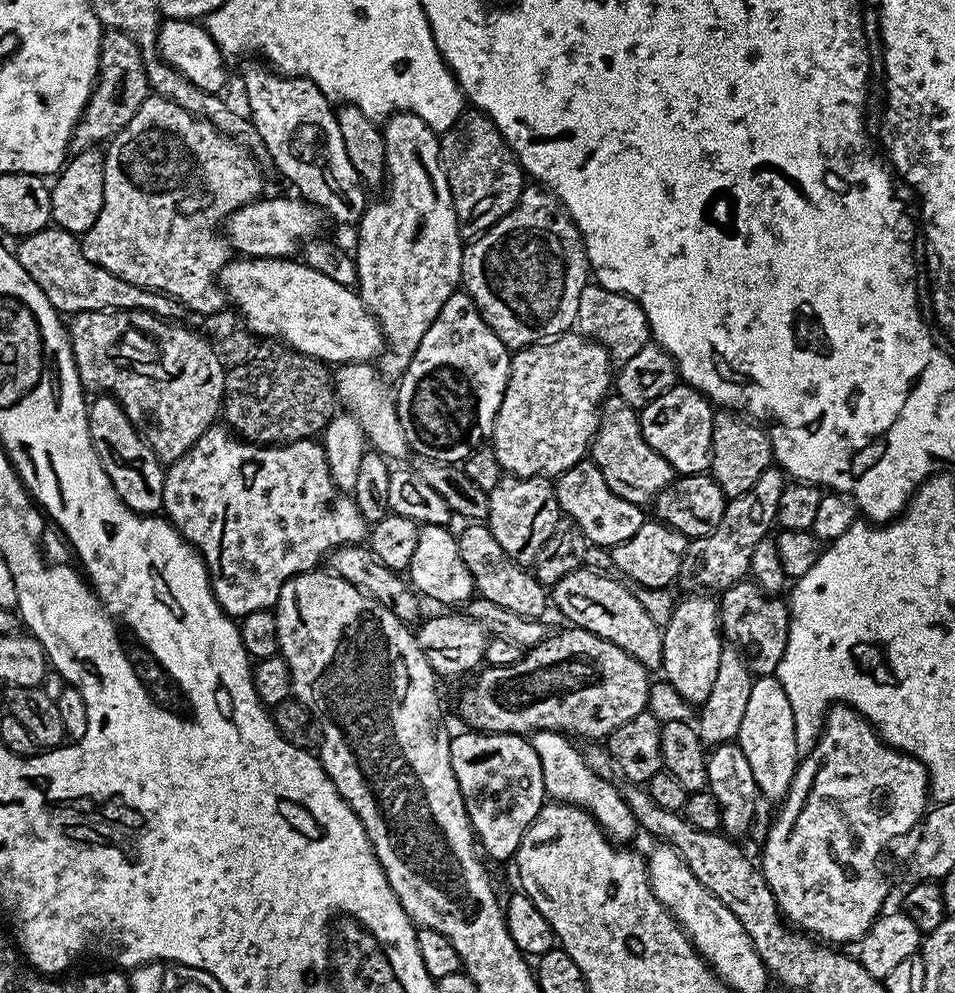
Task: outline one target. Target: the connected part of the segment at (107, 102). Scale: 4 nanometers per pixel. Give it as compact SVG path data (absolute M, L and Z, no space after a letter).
M104 28L100 34L96 83L92 85L90 98L68 142L69 153L75 154L87 148L95 148L103 145L109 138L117 136L130 122L130 118L138 114L138 106L142 106L142 102L149 95L142 54L134 38L117 28Z

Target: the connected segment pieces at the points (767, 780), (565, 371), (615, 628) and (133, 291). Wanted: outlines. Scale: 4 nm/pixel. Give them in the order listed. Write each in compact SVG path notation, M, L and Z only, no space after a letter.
M759 676L753 681L736 743L753 771L759 795L773 804L783 800L792 785L800 761L800 749L797 746L790 700L782 689L780 680L775 676Z
M569 330L563 336L519 349L510 360L508 385L490 437L490 447L498 454L505 473L556 478L585 459L600 424L600 406L613 384L614 365L606 350L601 344L581 336L579 331Z
M583 566L575 568L570 574L566 574L566 578L551 585L551 603L568 619L569 625L586 628L598 638L602 638L606 642L614 642L614 646L626 650L628 656L633 656L646 669L659 669L664 663L664 634L661 625L656 624L654 618L650 618L650 614L646 614L646 610L642 610L642 602L638 602L635 591L631 587L623 588L619 584L619 582L621 583L619 579L611 580L610 577L604 575L608 574L601 574L599 571Z
M49 226L38 234L23 237L17 244L20 245L14 248L14 255L22 270L26 270L30 278L34 278L38 290L42 290L46 298L50 298L50 302L61 314L133 310L132 308L145 308L156 316L176 316L182 312L182 305L175 296L139 288L90 262L90 258L84 256L84 249L77 237L71 232Z

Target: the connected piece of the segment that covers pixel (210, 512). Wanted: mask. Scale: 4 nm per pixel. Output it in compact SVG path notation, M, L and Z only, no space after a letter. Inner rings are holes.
M220 422L204 431L198 438L198 442L194 442L194 446L190 446L190 450L186 450L186 454L182 454L182 458L173 460L167 465L164 474L162 502L164 503L162 512L168 523L179 532L183 540L188 541L199 552L200 557L204 560L204 565L208 567L208 580L212 583L212 593L218 606L222 606L224 613L233 618L243 618L246 614L254 614L258 610L275 609L280 591L286 581L299 576L302 572L313 571L319 565L316 563L319 560L321 563L328 553L333 552L336 548L343 548L345 544L363 545L370 531L370 525L367 520L362 518L356 501L352 499L351 495L337 489L335 482L331 480L330 466L327 465L324 447L320 442L310 439L265 446L237 438Z

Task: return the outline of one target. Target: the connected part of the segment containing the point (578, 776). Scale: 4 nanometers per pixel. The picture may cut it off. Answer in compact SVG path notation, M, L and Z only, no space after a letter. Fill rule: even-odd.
M536 731L528 739L542 765L545 793L557 803L572 804L591 813L613 843L630 843L628 841L638 832L638 825L619 787L616 788L607 777L597 775L584 760L581 749L574 747L574 742L567 735L554 731Z

